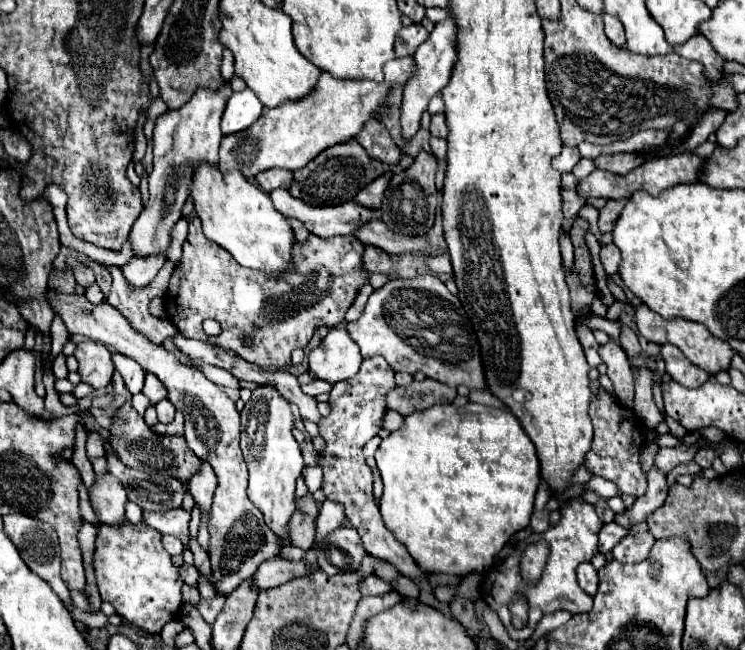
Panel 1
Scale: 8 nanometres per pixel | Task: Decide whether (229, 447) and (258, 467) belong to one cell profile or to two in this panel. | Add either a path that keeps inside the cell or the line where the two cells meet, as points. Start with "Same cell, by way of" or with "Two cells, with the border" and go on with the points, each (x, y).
Two cells, with the border (241, 414), (241, 449), (249, 472), (248, 498), (262, 512), (266, 526), (276, 535), (277, 545)

